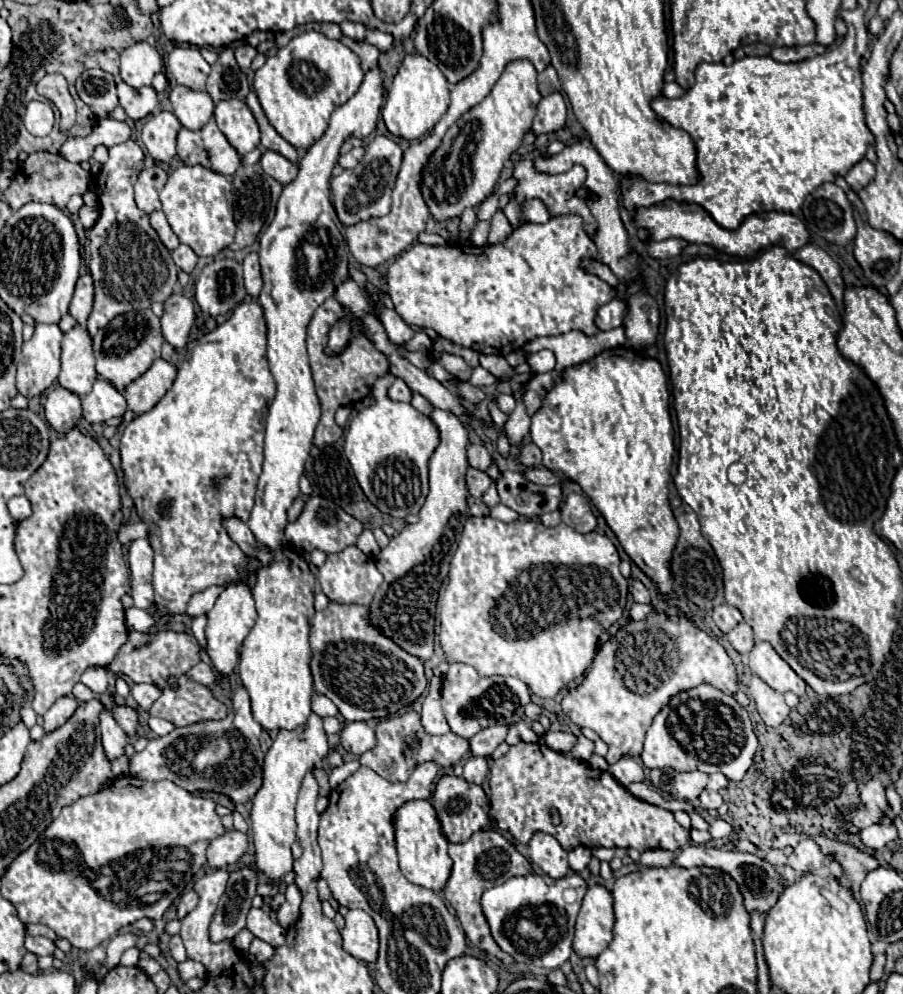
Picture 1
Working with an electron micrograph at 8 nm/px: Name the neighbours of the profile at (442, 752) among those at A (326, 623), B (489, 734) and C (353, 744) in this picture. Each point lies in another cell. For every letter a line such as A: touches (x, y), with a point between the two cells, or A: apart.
A: touches (391, 715)
B: touches (469, 746)
C: touches (376, 742)

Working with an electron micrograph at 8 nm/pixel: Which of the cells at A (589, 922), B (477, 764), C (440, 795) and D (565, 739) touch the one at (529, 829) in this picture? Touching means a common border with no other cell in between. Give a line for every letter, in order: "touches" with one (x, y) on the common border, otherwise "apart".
A: apart
B: touches (489, 770)
C: touches (489, 808)
D: touches (550, 748)

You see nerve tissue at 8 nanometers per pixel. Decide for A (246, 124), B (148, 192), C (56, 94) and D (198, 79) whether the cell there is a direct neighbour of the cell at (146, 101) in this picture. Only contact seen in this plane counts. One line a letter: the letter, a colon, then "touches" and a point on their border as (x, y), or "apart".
A: apart
B: apart
C: apart
D: apart

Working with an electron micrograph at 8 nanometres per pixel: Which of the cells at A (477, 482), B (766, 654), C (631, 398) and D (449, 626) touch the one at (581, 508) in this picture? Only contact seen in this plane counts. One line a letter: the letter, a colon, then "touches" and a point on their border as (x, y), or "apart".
A: apart
B: apart
C: touches (589, 498)
D: touches (577, 530)

